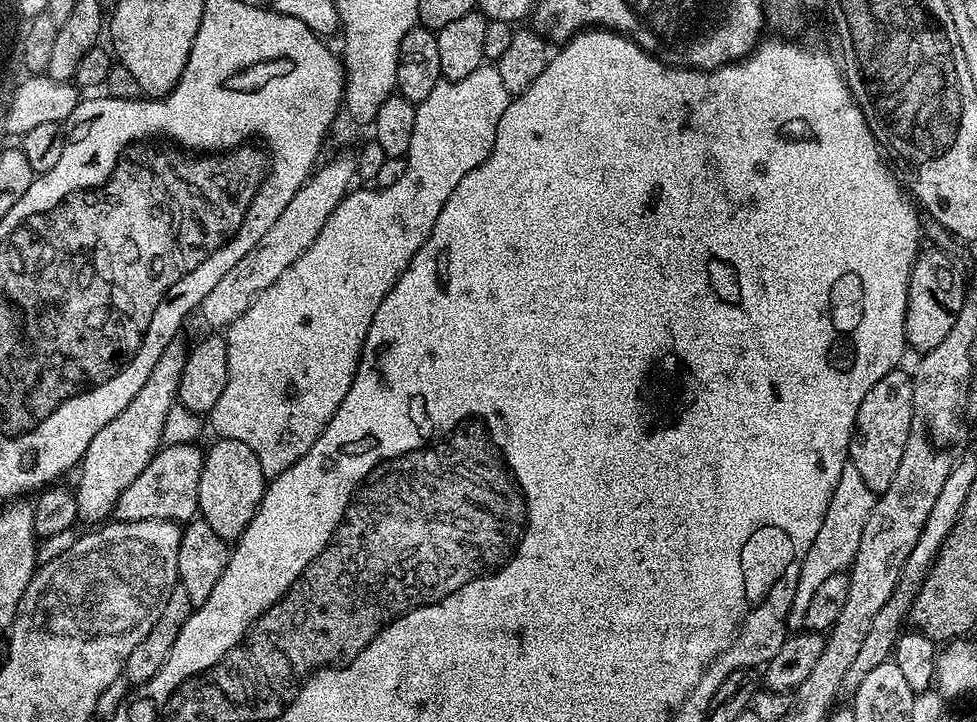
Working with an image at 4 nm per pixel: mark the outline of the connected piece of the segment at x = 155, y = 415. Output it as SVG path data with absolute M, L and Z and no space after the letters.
M177 338L166 346L166 350L162 350L162 358L154 362L150 378L146 378L142 390L134 394L130 406L126 406L122 414L106 422L106 426L102 426L102 430L98 430L94 438L90 438L90 446L86 446L86 454L78 465L80 477L74 483L78 517L81 521L89 520L89 525L92 526L107 521L116 511L122 490L126 490L126 486L130 486L130 482L134 482L134 478L138 478L138 474L146 470L161 447L166 414L170 414L170 406L177 399L182 366L186 366L188 357L188 348L182 340Z

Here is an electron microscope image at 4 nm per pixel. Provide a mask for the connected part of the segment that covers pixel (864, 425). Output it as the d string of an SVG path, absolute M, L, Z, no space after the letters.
M903 367L890 370L886 378L878 378L874 382L874 390L862 398L862 406L858 406L856 429L852 431L852 441L848 447L848 459L862 474L866 486L874 493L885 492L894 482L894 474L902 463L902 450L906 450L906 438L910 430L912 417L911 375Z

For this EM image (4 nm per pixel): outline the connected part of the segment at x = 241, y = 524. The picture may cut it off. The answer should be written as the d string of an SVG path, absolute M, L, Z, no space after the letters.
M216 438L213 441L204 452L202 478L198 482L198 512L218 538L235 542L260 509L266 477L258 463L258 454L254 454L246 442L238 442L234 438Z

